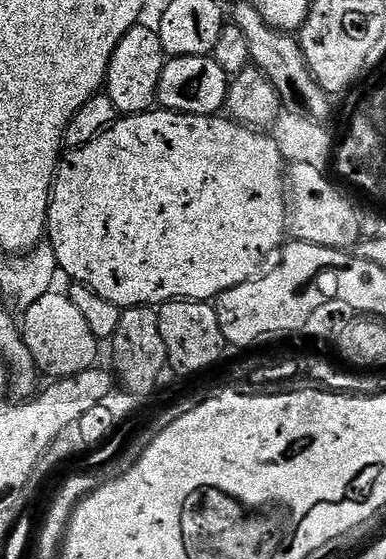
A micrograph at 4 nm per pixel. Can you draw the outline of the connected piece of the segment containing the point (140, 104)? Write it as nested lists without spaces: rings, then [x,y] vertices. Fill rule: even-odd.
[[[137,25],[121,37],[113,57],[109,61],[105,93],[113,101],[116,112],[120,116],[139,115],[143,111],[152,110],[159,98],[159,82],[163,66],[169,58],[161,45],[161,37],[154,26]]]

